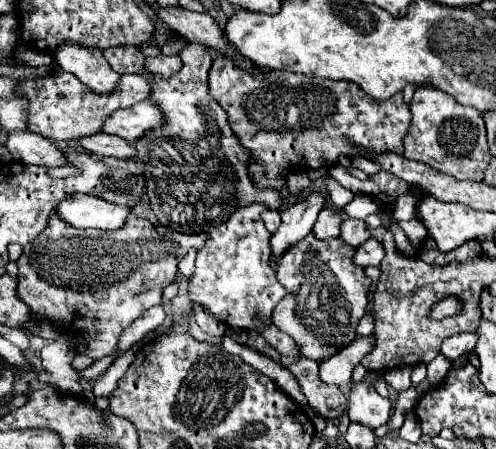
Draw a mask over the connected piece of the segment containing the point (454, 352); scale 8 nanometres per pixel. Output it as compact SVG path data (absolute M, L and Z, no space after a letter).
M459 333L444 340L441 346L441 353L451 361L462 355L468 355L470 363L476 368L480 367L479 359L474 355L475 345L478 340L476 333Z

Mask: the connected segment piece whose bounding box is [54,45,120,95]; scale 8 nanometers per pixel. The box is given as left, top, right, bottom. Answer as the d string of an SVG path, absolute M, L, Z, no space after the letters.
M62 45L54 59L62 71L74 73L96 95L110 95L118 87L120 75L112 71L98 49L80 49L80 45Z

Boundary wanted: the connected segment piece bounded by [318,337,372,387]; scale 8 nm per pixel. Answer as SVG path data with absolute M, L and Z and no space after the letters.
M372 337L354 339L350 345L346 345L332 357L320 361L318 371L320 371L322 383L336 385L336 387L348 385L352 381L354 367L360 363L364 353L368 353L368 349L372 349Z

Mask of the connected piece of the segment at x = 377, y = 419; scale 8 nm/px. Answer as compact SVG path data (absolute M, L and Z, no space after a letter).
M368 373L360 383L352 385L350 403L348 403L348 417L352 423L366 425L370 429L378 429L388 425L390 421L390 401L386 397L380 397L372 381L376 379L376 373Z

